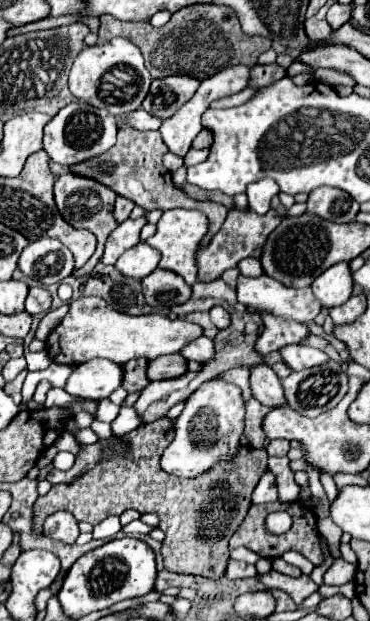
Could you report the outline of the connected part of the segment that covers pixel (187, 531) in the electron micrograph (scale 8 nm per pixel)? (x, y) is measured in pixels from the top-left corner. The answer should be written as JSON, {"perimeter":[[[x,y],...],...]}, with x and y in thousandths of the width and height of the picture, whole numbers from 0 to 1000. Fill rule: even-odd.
{"perimeter":[[[449,671],[397,684],[381,684],[322,704],[330,710],[349,710],[359,717],[349,733],[278,739],[257,755],[224,762],[208,775],[197,775],[186,781],[181,778],[143,781],[127,797],[100,800],[100,807],[89,813],[89,862],[111,865],[116,839],[127,836],[127,829],[143,829],[165,820],[197,826],[197,833],[208,839],[241,839],[246,845],[273,842],[295,829],[327,829],[338,820],[365,820],[376,826],[419,826],[419,829],[430,829],[430,852],[446,858],[446,868],[435,878],[446,916],[549,916],[543,926],[570,929],[570,932],[592,932],[597,926],[608,926],[608,913],[614,913],[614,900],[619,900],[619,884],[614,884],[619,868],[641,855],[641,849],[657,842],[668,820],[678,813],[678,794],[684,794],[689,781],[700,778],[711,758],[722,755],[722,726],[651,717],[641,733],[624,742],[586,742],[576,749],[576,755],[543,762],[538,768],[495,771],[495,768],[473,768],[473,765],[451,765],[430,752],[430,739],[435,739],[446,720],[468,710],[468,704],[473,704],[473,675]]]}

